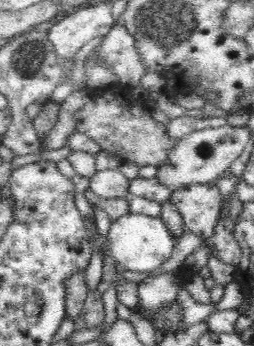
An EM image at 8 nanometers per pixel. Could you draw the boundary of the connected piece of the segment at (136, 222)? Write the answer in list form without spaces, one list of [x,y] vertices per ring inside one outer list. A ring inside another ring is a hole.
[[[130,212],[112,221],[107,239],[111,257],[125,270],[138,273],[148,273],[164,265],[170,259],[172,249],[176,245],[161,216],[150,217]]]

